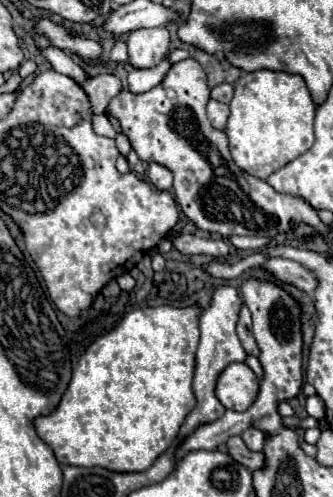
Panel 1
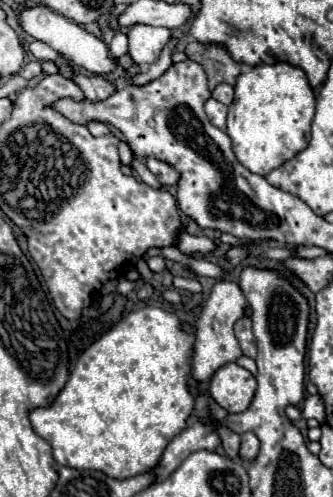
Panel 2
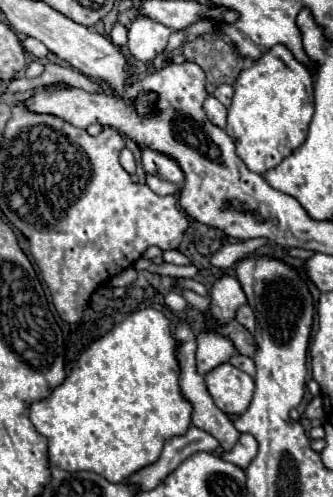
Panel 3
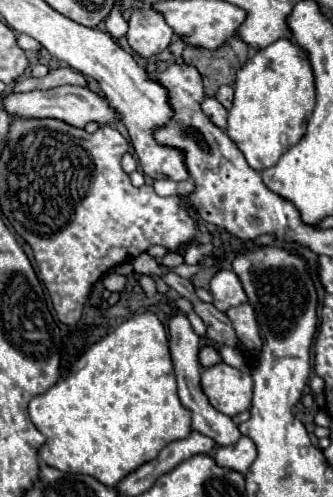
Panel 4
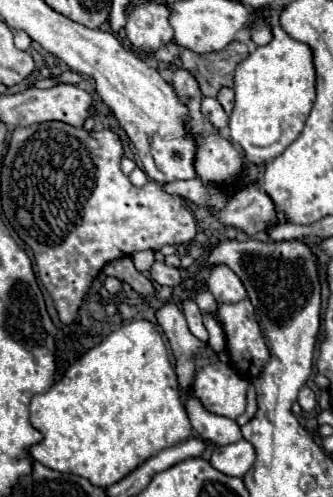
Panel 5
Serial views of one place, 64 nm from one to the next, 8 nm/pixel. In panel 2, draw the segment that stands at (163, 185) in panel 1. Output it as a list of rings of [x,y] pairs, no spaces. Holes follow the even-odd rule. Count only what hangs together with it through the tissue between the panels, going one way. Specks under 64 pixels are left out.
[[[148,156],[148,158],[146,158],[146,166],[148,166],[148,170],[150,170],[164,186],[168,186],[168,188],[174,188],[174,186],[178,184],[178,180],[180,180],[180,174],[178,174],[170,164],[166,164],[166,162],[162,162],[162,160],[156,160],[156,158]]]

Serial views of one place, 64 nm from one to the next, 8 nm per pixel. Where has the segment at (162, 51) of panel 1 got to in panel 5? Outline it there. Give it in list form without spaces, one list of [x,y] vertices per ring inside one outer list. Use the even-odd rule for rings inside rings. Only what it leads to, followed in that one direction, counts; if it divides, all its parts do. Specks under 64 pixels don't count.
[[[144,2],[132,8],[126,22],[126,36],[134,48],[156,52],[172,40],[170,10],[164,2]]]

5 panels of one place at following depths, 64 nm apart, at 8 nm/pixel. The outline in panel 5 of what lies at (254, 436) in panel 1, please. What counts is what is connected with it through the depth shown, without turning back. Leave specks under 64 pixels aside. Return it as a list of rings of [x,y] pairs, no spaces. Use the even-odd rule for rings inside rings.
[[[246,440],[218,446],[210,456],[210,464],[218,472],[224,472],[226,476],[242,478],[250,470],[250,466],[254,464],[254,448]]]

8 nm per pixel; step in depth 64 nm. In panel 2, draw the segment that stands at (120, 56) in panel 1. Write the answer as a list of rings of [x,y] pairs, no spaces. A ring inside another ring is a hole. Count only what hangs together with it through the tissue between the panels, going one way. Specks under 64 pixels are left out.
[[[116,32],[114,34],[114,40],[110,42],[110,52],[116,58],[120,58],[120,56],[124,56],[128,52],[128,40],[126,40],[124,32]]]

